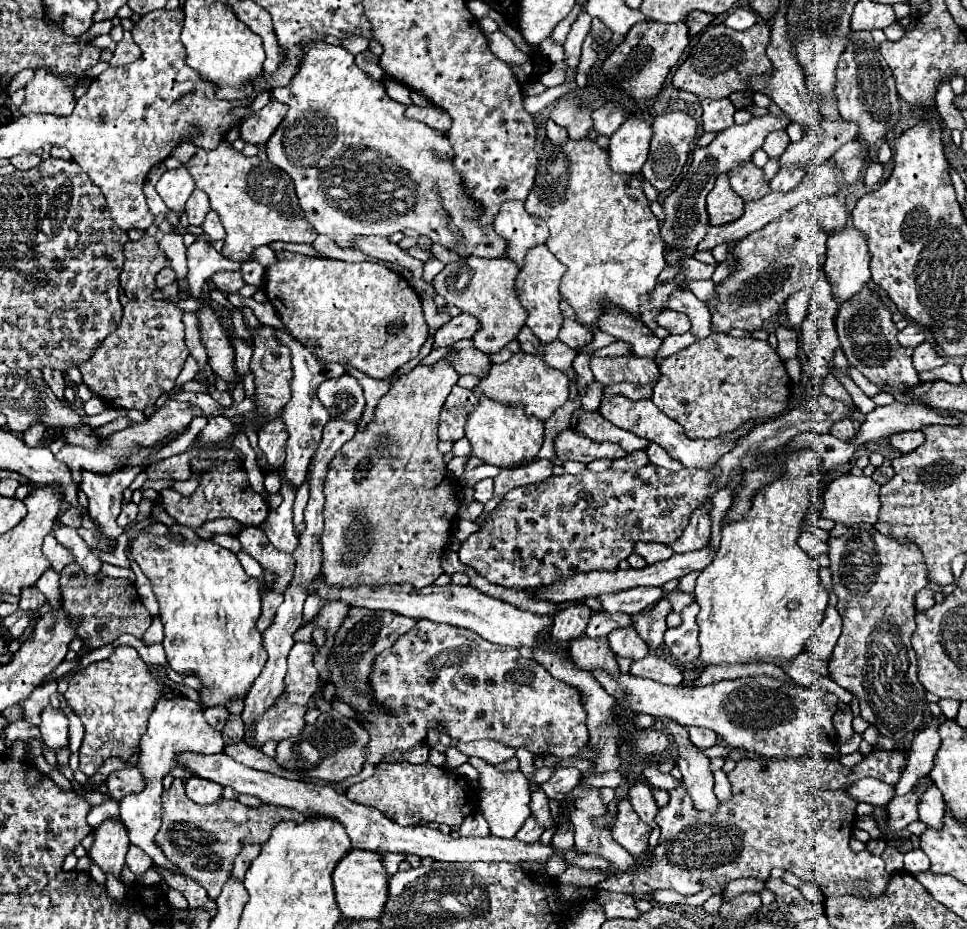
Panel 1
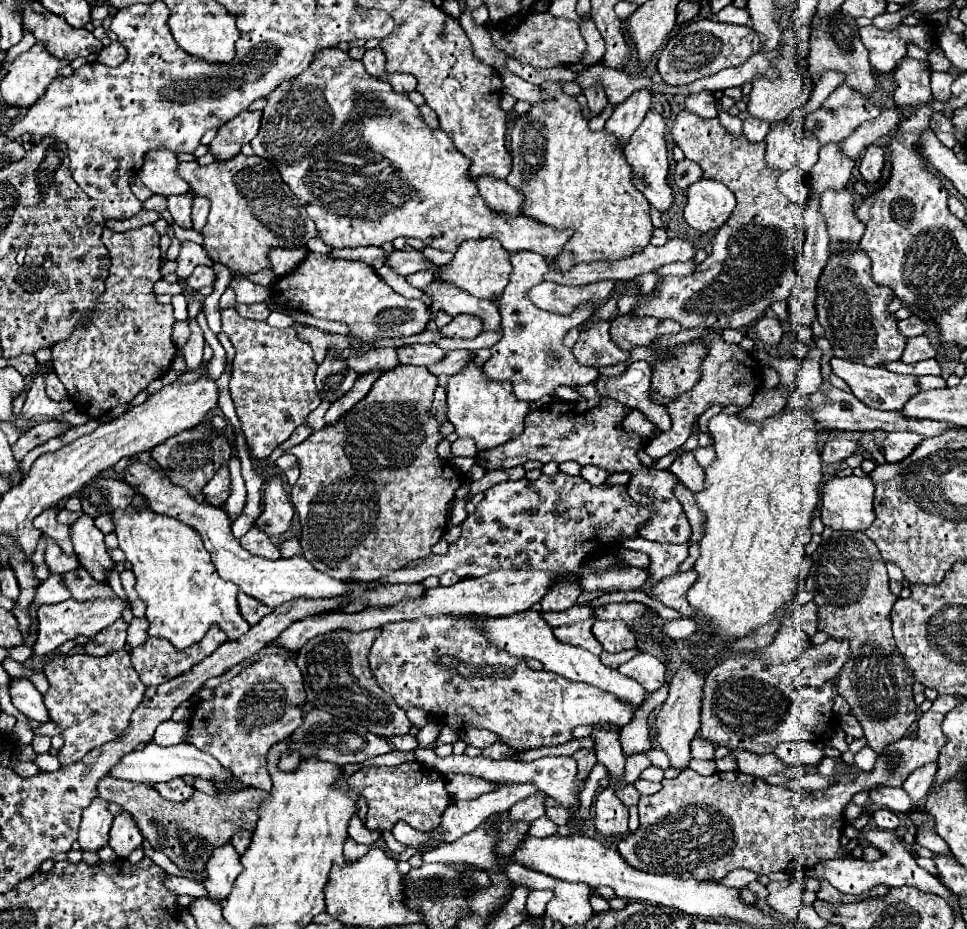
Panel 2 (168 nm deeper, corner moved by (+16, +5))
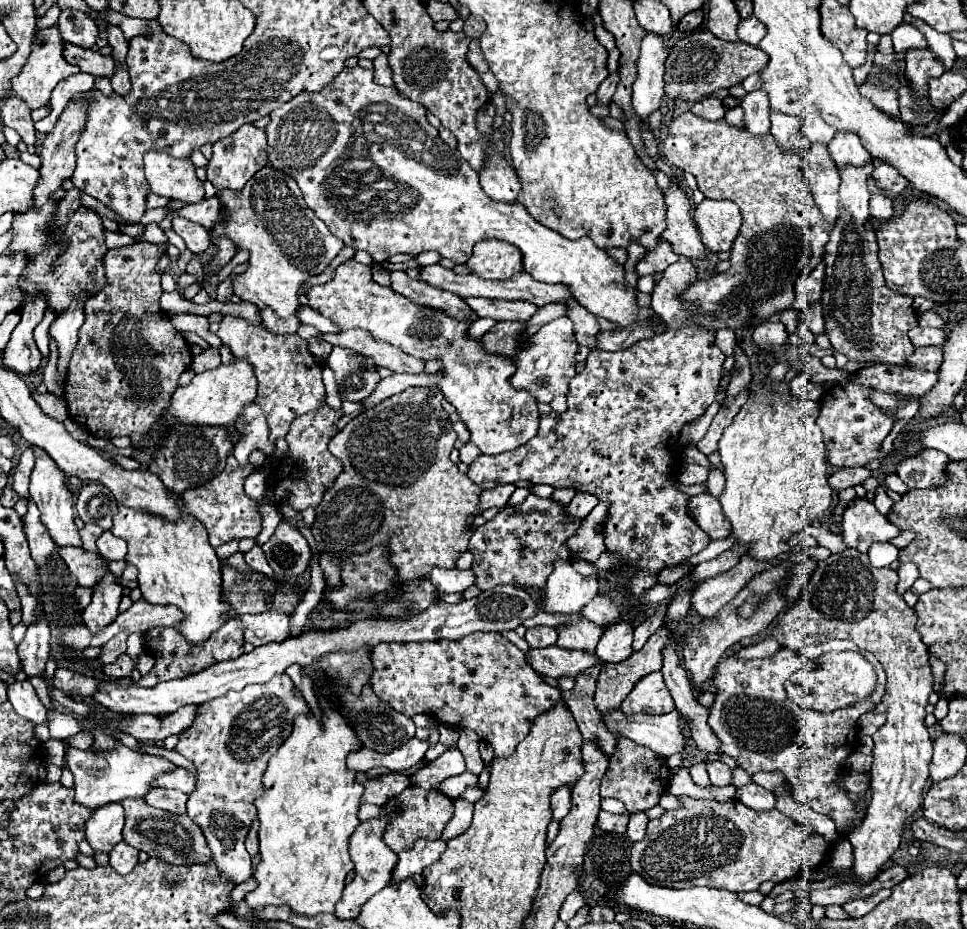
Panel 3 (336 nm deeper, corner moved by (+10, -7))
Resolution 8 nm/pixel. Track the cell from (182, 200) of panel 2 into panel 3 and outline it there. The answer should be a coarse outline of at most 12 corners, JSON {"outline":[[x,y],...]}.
{"outline":[[174,216],[172,230],[192,254],[210,246],[210,234],[200,224]]}

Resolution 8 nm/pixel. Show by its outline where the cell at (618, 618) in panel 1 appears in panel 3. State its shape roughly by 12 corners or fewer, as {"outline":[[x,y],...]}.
{"outline":[[548,626],[526,630],[530,648],[556,644],[556,630]]}

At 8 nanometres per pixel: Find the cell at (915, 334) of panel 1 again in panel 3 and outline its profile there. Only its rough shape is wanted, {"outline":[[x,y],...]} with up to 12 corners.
{"outline":[[912,328],[912,344],[942,346],[946,332],[940,328]]}

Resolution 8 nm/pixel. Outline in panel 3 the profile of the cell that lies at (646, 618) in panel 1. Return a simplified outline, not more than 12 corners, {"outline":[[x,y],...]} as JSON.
{"outline":[[600,594],[582,608],[598,626],[620,618],[620,610],[610,598]]}

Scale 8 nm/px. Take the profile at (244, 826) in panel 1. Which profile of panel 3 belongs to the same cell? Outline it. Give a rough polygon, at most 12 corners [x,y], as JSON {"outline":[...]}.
{"outline":[[122,800],[124,842],[170,864],[212,852],[188,816]]}

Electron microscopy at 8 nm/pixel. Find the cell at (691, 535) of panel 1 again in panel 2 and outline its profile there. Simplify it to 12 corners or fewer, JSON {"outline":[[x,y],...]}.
{"outline":[[626,538],[622,546],[650,556],[650,590],[676,574],[688,558],[688,544],[656,544]]}

